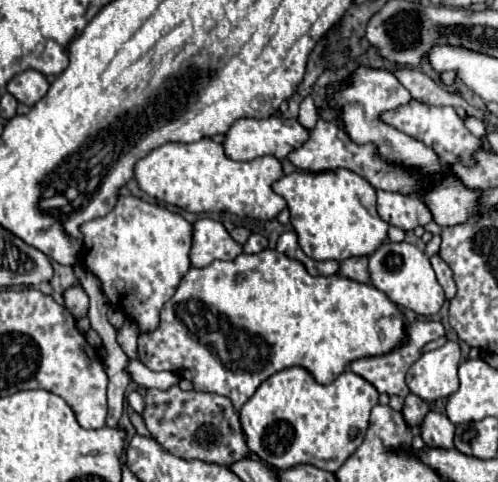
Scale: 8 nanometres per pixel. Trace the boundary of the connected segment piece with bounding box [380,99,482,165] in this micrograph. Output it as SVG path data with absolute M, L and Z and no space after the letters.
M410 99L406 105L382 113L380 119L386 125L390 125L390 127L394 127L394 129L422 141L426 147L434 149L436 155L444 163L454 163L456 159L462 159L466 165L470 165L472 163L472 153L482 147L482 141L478 137L474 137L464 127L464 121L458 117L454 107L434 107L434 105L426 105L426 103L418 101L418 99Z

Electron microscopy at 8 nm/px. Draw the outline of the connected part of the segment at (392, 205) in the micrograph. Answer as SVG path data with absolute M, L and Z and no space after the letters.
M378 191L378 215L402 231L412 231L418 225L432 221L432 213L418 197L406 197L400 193Z

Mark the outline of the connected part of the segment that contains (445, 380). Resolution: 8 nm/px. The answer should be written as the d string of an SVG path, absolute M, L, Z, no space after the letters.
M446 341L442 347L420 355L408 369L406 383L426 403L450 397L458 389L458 365L460 347L454 341Z

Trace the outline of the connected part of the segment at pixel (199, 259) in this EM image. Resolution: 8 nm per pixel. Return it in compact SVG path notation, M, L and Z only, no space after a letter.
M198 219L194 223L194 241L190 251L192 267L206 267L212 261L232 261L242 253L242 245L238 245L224 225L214 219Z

